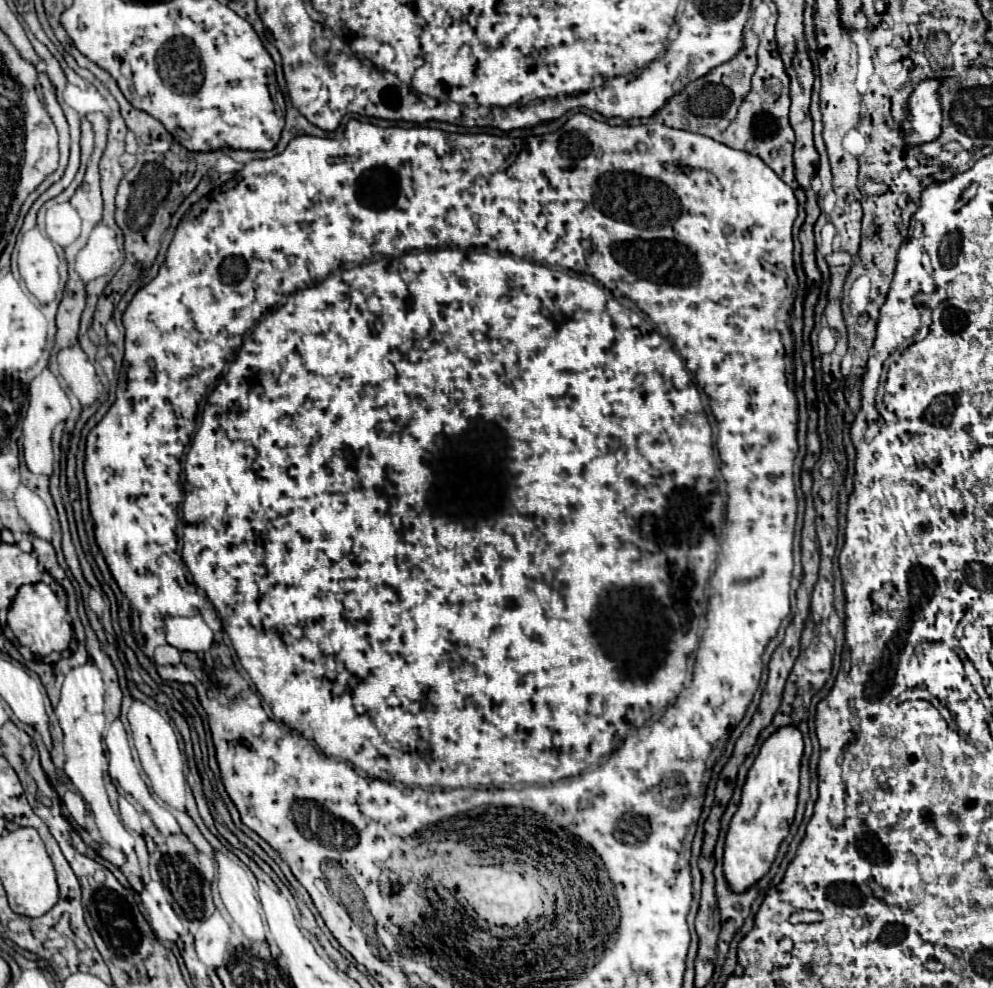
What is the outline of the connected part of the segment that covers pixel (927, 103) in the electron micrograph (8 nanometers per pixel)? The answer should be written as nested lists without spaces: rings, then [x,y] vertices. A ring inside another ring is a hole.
[[[927,80],[915,88],[915,94],[909,100],[909,118],[905,122],[907,128],[907,144],[931,142],[941,134],[941,104],[937,96],[939,82]]]

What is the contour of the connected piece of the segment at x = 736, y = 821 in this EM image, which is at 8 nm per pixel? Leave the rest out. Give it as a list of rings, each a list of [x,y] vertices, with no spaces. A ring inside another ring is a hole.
[[[783,726],[763,742],[759,756],[755,758],[747,774],[739,810],[729,824],[723,858],[725,878],[729,880],[729,884],[733,884],[735,892],[741,892],[741,888],[749,888],[749,884],[755,884],[769,872],[779,844],[789,834],[789,826],[793,822],[797,806],[801,756],[801,732],[795,726]]]

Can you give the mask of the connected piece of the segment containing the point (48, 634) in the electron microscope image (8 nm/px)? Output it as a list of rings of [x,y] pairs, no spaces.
[[[45,582],[25,584],[19,588],[7,612],[7,624],[13,630],[19,644],[27,646],[33,654],[39,654],[39,656],[49,656],[51,652],[67,650],[69,640],[73,636],[73,628],[67,620],[67,610],[59,604],[55,592]]]

